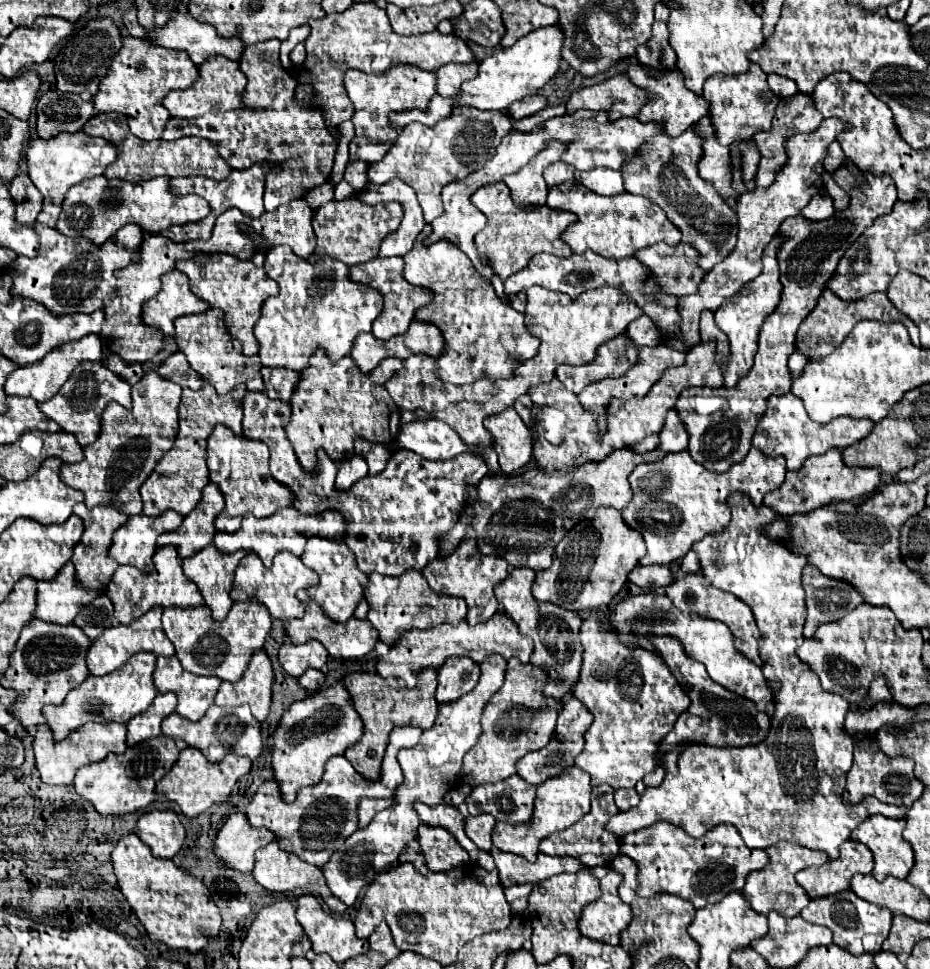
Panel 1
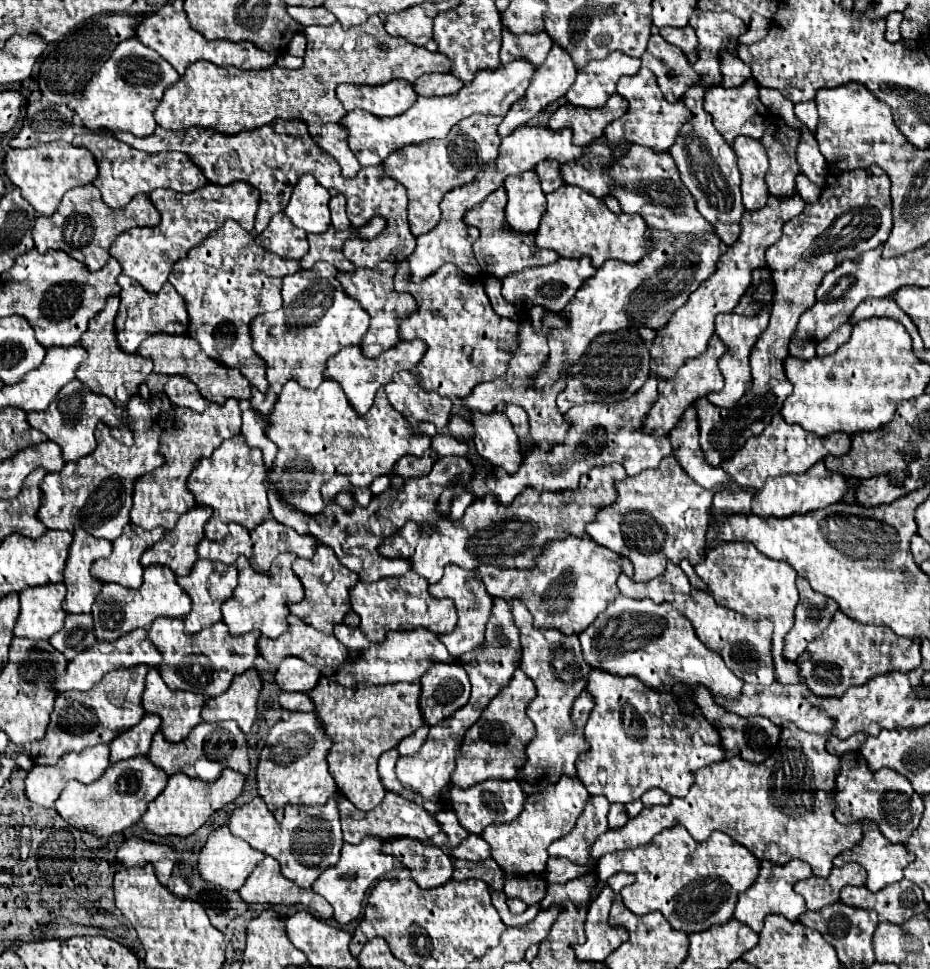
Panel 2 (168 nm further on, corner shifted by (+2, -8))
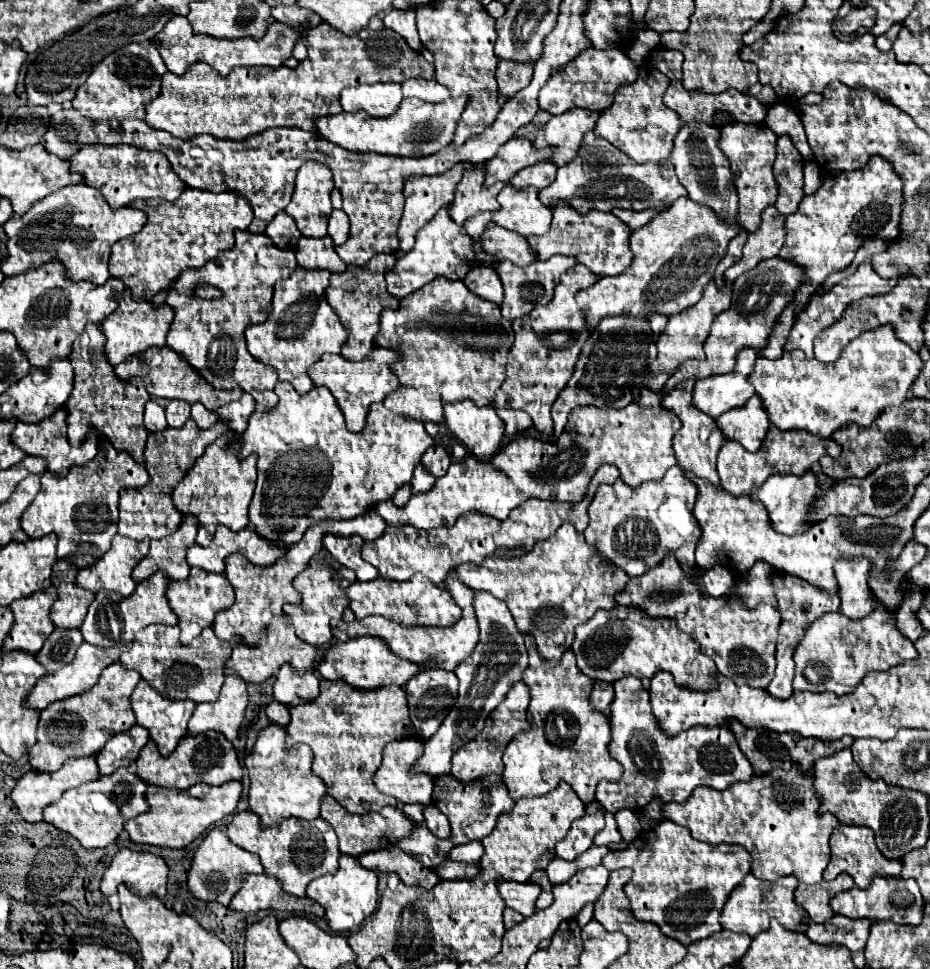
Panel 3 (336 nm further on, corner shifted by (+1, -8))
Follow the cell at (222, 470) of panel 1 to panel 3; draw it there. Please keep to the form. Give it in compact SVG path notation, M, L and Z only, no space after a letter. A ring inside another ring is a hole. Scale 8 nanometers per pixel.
M227 433L217 437L211 445L207 445L205 453L195 461L195 465L187 471L183 481L173 489L175 509L183 515L195 515L199 519L199 527L213 527L217 523L229 527L231 531L241 531L247 527L247 505L251 503L251 495L255 489L255 457L247 457L245 461L237 461L237 451L233 451L227 443Z

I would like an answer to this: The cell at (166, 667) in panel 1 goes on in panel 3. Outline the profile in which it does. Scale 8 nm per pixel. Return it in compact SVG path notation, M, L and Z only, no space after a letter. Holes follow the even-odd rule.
M139 681L131 693L131 709L137 725L143 725L149 731L149 737L155 741L159 753L167 757L175 751L179 739L187 735L188 719L195 709L195 703L191 700L167 701L155 691L149 691L149 695L149 703L145 701L143 705L143 681Z

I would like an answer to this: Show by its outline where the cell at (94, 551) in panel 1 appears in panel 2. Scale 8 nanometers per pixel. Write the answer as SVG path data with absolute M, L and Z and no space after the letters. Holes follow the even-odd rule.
M84 529L74 531L74 541L70 545L70 557L66 561L64 583L68 595L62 603L66 613L90 613L92 605L102 589L102 581L94 579L90 567L96 559L108 557L112 553L112 543L106 539L96 539Z

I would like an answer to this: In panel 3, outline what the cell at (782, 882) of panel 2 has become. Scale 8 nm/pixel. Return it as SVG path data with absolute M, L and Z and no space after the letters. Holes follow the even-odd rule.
M749 873L731 891L731 895L727 899L727 905L723 907L723 913L719 917L721 927L727 929L727 931L745 933L745 935L749 935L753 939L757 933L761 933L761 931L765 931L769 927L769 917L775 917L785 929L797 931L797 933L805 933L807 925L809 925L809 917L793 901L793 891L795 891L797 883L799 881L795 881L795 877L781 877L779 881L769 885L767 881L759 881L757 877L751 877L751 873Z

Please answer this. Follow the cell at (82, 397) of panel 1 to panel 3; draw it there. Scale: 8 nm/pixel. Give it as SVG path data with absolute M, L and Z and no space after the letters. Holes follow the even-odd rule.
M61 407L57 413L53 413L51 417L35 423L35 425L23 425L23 423L17 423L15 431L11 433L11 441L23 449L27 455L35 455L35 457L41 457L47 461L47 471L49 473L55 473L59 477L63 477L73 465L85 465L89 463L91 459L95 459L97 455L97 445L95 445L95 437L87 437L87 441L75 449L69 445L67 441L67 423L65 423L65 409Z

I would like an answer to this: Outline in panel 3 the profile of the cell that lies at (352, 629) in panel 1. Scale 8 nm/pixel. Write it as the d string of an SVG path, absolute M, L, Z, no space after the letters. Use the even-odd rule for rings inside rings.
M279 615L279 617L271 619L271 625L267 625L267 637L263 641L259 641L255 647L251 647L251 649L245 645L233 647L231 657L225 661L225 669L231 669L245 683L263 683L265 679L275 675L283 663L289 663L297 671L311 669L317 661L315 655L317 655L317 651L313 647L309 647L305 641L299 641L299 637L295 637L295 633L291 633L291 625L287 625L287 621L283 621L283 615Z

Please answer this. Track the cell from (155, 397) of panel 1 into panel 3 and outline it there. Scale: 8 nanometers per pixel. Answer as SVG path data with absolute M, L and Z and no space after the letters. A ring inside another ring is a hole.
M107 445L107 449L101 449L101 453L105 453L103 457L107 457L107 465L103 467L101 475L97 473L99 471L99 457L95 457L93 461L89 461L83 467L77 467L77 465L71 467L65 477L55 477L51 473L43 473L41 475L41 489L39 489L37 497L31 501L31 505L21 515L21 529L27 533L29 539L39 539L47 533L55 533L57 535L57 559L69 559L79 569L93 565L109 549L111 539L117 533L115 525L117 525L117 515L119 515L119 491L125 487L143 487L149 483L149 473L145 471L145 467L135 465L135 461L131 461L125 453L115 453L115 449L111 449L109 445ZM81 543L91 543L95 547L95 551L81 553L79 551Z

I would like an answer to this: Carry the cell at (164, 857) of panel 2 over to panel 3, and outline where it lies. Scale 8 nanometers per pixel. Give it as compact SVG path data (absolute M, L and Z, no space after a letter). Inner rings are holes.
M121 849L111 865L107 867L101 893L103 897L111 897L117 893L117 887L123 883L127 889L139 897L165 897L167 885L167 865L161 857L151 853L135 853L131 849Z

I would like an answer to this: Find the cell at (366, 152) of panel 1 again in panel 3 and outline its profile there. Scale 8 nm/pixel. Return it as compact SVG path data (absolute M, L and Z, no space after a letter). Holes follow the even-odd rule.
M467 97L447 99L441 103L427 103L419 99L403 99L399 109L389 117L371 117L367 113L339 113L333 117L317 117L315 131L319 137L351 149L351 151L373 151L399 157L427 157L439 153L453 141L457 121L467 105Z

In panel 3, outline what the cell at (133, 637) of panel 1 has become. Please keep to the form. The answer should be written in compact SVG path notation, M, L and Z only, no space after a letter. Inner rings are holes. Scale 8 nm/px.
M81 643L81 647L75 653L75 659L55 673L45 673L35 683L23 705L29 709L43 711L47 705L55 701L89 691L97 683L103 667L107 667L109 663L101 655L103 651L99 647Z

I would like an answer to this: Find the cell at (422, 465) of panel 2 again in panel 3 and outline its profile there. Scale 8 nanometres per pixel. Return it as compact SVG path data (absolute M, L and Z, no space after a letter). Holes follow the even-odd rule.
M433 445L423 455L421 465L427 467L429 473L435 473L435 477L443 477L443 473L447 473L447 469L451 465L451 457L449 457L449 453L441 445Z

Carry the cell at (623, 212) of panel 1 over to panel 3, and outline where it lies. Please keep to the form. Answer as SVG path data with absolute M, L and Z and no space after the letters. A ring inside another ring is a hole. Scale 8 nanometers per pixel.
M557 205L553 209L551 229L541 237L537 235L527 237L527 243L537 253L539 261L549 259L553 255L567 255L567 257L575 257L577 263L583 263L587 269L603 277L603 275L619 275L633 263L633 253L629 249L629 237L631 237L631 231L613 213L595 211L595 213L587 213L579 217L575 209Z

